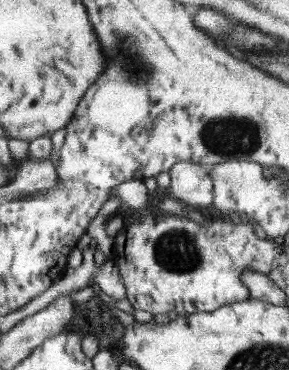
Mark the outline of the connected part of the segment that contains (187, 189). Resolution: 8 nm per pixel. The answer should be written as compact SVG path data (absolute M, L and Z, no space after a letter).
M180 162L169 171L170 197L186 206L208 207L214 202L214 185L209 167L190 162Z

